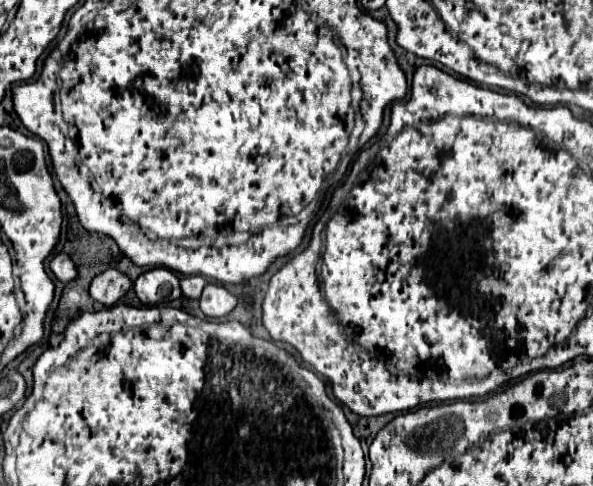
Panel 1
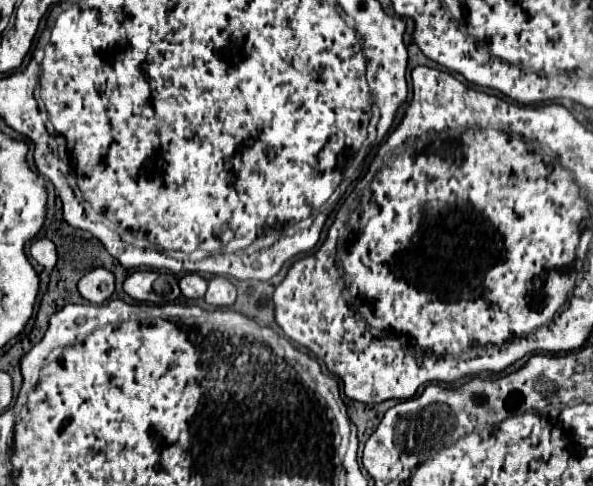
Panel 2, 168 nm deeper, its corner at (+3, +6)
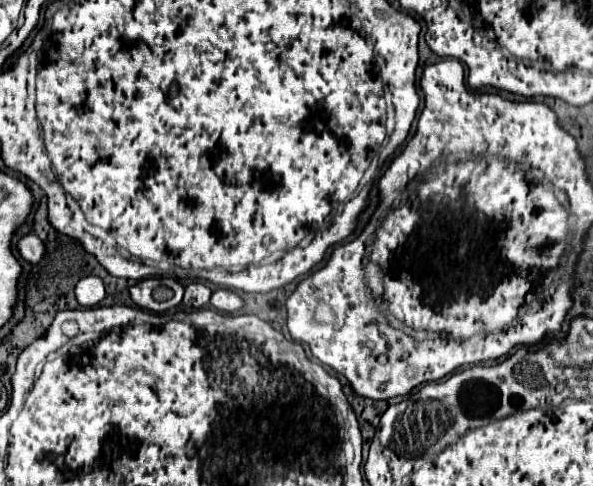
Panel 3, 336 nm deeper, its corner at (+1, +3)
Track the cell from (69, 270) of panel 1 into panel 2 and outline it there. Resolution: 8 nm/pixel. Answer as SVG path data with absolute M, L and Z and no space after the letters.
M49 239L35 241L31 245L31 255L39 265L43 265L49 271L57 265L57 249L55 249L55 243L49 241Z

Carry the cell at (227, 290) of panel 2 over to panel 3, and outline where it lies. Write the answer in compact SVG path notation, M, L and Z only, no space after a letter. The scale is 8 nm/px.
M219 288L213 292L211 296L211 306L219 312L227 312L227 314L233 314L237 312L241 306L243 306L243 300L239 298L239 294L235 294L233 290L227 290L227 288Z

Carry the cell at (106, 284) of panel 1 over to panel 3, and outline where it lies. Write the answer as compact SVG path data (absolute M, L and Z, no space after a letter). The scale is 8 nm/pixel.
M87 276L87 278L79 280L75 286L75 296L77 296L77 302L85 308L97 306L105 298L103 280L97 276Z

